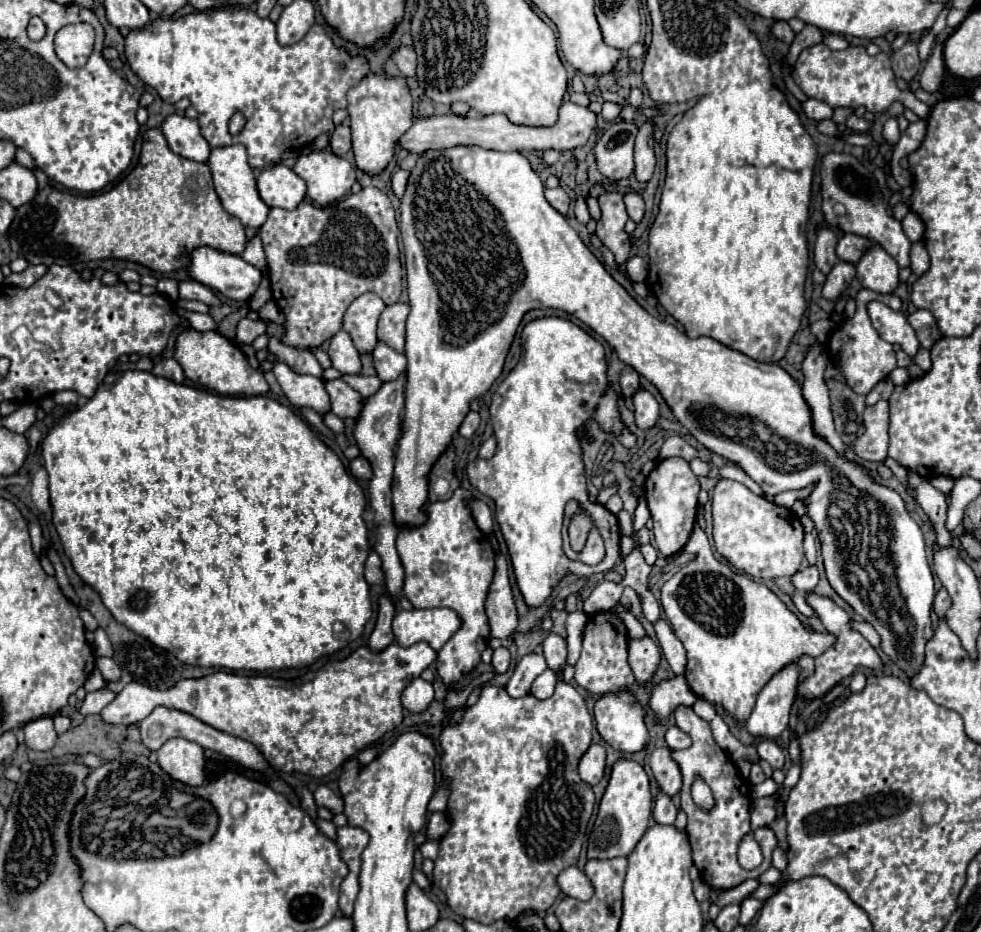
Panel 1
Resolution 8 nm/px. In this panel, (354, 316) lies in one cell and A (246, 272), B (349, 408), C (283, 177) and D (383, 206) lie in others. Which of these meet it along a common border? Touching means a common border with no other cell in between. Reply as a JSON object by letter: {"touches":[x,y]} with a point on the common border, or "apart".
{"A":"apart","B":"apart","C":"apart","D":{"touches":[356,298]}}

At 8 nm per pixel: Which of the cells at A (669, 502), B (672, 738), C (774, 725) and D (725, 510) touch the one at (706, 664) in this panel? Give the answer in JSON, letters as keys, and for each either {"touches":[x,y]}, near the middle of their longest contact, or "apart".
{"A":{"touches":[689,536]},"B":"apart","C":{"touches":[765,685]},"D":{"touches":[734,568]}}

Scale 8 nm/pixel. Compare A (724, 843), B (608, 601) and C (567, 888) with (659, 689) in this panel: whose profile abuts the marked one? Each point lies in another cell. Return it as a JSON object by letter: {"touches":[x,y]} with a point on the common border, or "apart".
{"A":{"touches":[683,706]},"B":"apart","C":"apart"}

